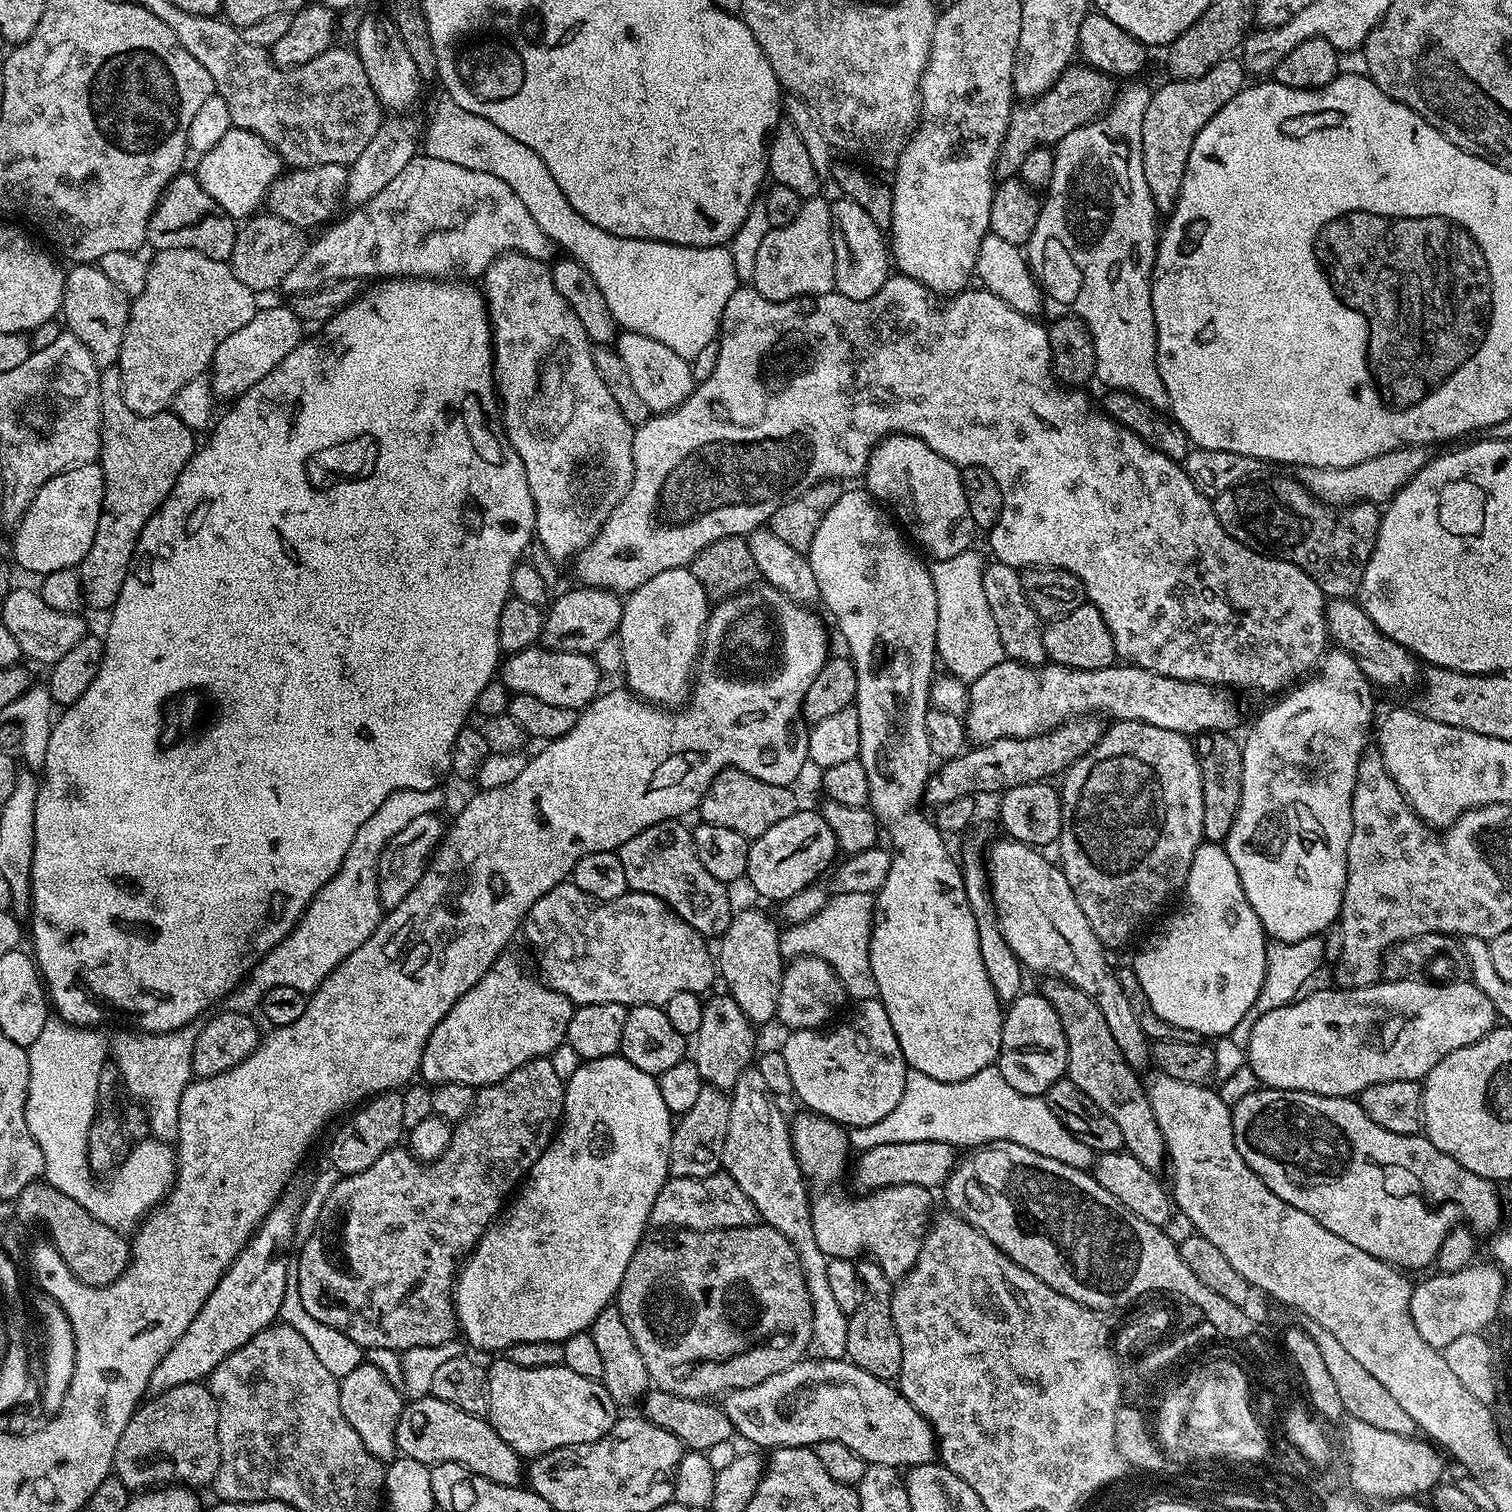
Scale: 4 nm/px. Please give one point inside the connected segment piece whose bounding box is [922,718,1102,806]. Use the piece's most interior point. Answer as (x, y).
(998, 766)

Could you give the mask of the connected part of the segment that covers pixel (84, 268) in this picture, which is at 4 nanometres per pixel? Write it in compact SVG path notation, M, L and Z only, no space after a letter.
M73 263L71 267L64 278L63 323L67 331L72 332L86 350L90 350L96 365L101 369L113 367L119 361L122 338L126 334L130 297L118 290L118 286L114 286L114 282L110 282L95 263Z

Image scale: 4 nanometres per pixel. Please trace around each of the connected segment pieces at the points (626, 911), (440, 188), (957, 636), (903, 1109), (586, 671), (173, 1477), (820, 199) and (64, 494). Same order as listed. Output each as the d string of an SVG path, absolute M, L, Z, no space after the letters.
M565 882L554 886L554 890L542 894L542 898L538 898L538 902L534 902L534 906L528 909L528 912L524 916L522 936L523 932L525 938L532 943L532 948L536 951L537 958L540 959L541 973L539 972L539 975L546 981L547 987L553 988L555 992L562 994L576 1006L581 1004L605 1004L606 1002L614 1002L615 1004L623 1004L625 1006L635 1006L637 1004L663 1006L667 1000L674 998L674 994L682 994L683 992L704 994L704 991L715 980L718 980L718 964L714 959L713 949L711 952L704 945L707 944L705 937L699 936L685 920L678 919L675 912L667 904L663 904L654 894L629 890L623 896L619 896L613 900L595 900L590 894L578 890L578 886L574 886L570 882Z
M423 154L413 156L395 178L390 178L390 182L374 194L374 198L353 207L351 211L349 216L341 215L335 223L325 227L319 233L321 236L309 243L301 260L294 265L294 270L286 274L282 288L289 292L290 297L297 298L304 293L318 291L336 280L358 279L364 282L368 280L367 276L452 278L457 275L455 272L461 272L464 278L480 278L504 252L521 252L545 262L551 261L558 252L550 237L538 227L538 222L530 218L530 210L526 210L518 194L514 194L502 178L494 178L494 174L486 174L482 170L466 170L466 166L442 162L442 158L430 158Z
M969 550L954 554L954 558L937 560L930 568L938 598L936 655L939 663L948 667L947 675L965 682L982 678L986 670L1006 658L1002 638L998 638L998 626L994 626L994 614L990 614L990 602L986 602L986 590L982 590L984 566L985 561L980 560L976 550Z
M996 1066L978 1070L978 1074L962 1082L938 1082L938 1078L909 1071L906 1090L902 1090L898 1106L894 1106L882 1122L858 1126L848 1132L849 1145L860 1152L890 1142L946 1142L960 1150L972 1150L1000 1140L1026 1146L1026 1150L1034 1150L1042 1154L1042 1158L1054 1158L1054 1162L1066 1162L1066 1166L1088 1170L1094 1164L1092 1148L1086 1146L1086 1142L1078 1142L1078 1138L1058 1122L1047 1099L1018 1094Z
M533 646L511 653L503 661L498 676L509 693L517 696L530 694L541 702L547 702L549 706L566 706L579 710L588 707L602 692L600 667L586 652L550 652L543 646Z
M204 1382L174 1386L174 1390L157 1392L145 1399L130 1422L126 1422L126 1430L122 1430L122 1438L118 1438L118 1450L114 1450L112 1459L112 1472L130 1490L151 1490L161 1486L200 1490L203 1484L204 1487L211 1485L219 1469L218 1406Z
M823 195L807 197L794 222L786 222L781 228L771 227L762 239L750 281L758 294L771 300L793 300L799 296L821 296L835 289L832 205L824 199Z
M99 463L83 464L50 478L50 482L38 490L34 502L30 502L22 522L15 525L11 556L15 567L37 572L40 578L54 570L76 568L94 542L103 501L104 475Z

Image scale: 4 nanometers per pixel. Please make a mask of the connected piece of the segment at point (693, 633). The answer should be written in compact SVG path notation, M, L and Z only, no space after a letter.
M688 566L662 570L662 574L654 574L654 578L642 582L642 586L627 593L618 629L624 659L622 676L628 679L627 687L641 700L672 710L689 699L694 687L694 669L702 655L704 628L708 624L708 596L710 597L709 589L704 588L698 578L694 578L691 567Z

